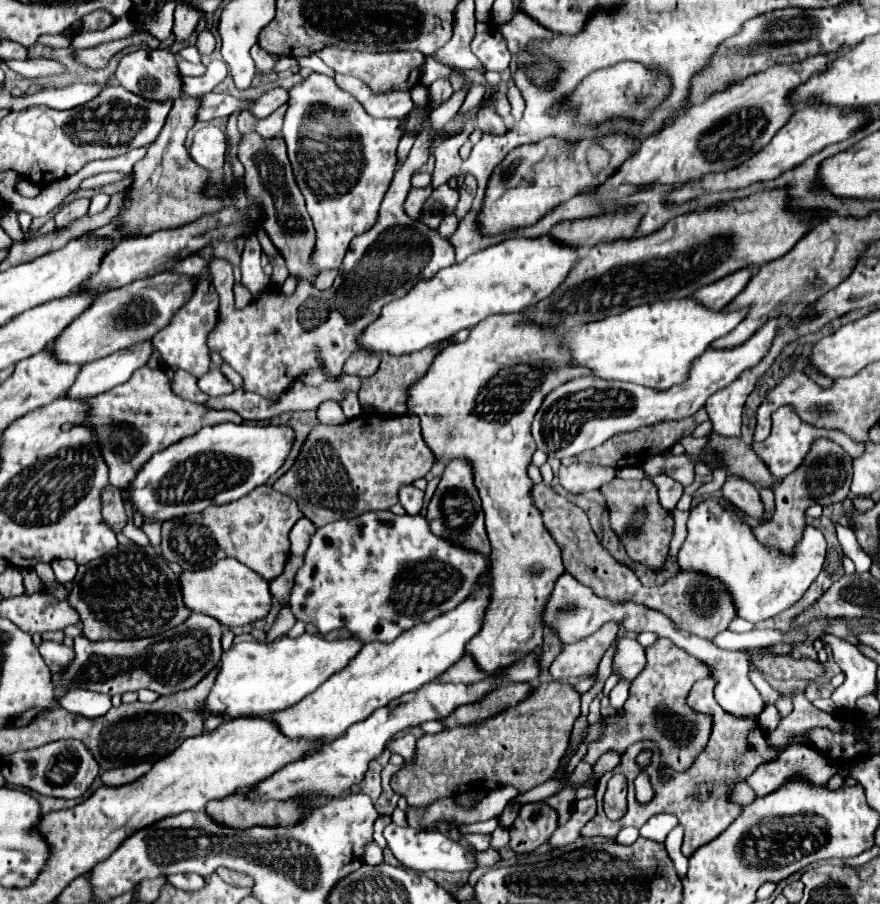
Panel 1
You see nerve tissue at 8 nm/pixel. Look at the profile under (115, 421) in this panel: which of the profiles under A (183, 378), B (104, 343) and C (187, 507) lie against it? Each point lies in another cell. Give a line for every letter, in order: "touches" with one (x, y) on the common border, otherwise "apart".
A: touches (182, 397)
B: apart
C: touches (177, 442)

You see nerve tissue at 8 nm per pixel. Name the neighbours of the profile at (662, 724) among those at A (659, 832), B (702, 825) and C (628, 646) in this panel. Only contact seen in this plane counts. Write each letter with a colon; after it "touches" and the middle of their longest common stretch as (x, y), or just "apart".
A: apart
B: touches (696, 712)
C: touches (643, 666)

